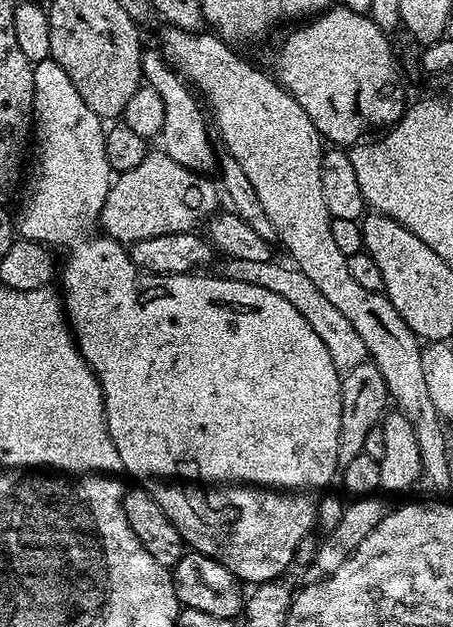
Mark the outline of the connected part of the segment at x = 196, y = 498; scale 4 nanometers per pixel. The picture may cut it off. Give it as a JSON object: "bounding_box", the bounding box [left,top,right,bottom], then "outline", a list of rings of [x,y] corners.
{"bounding_box":[16,59,343,587],"outline":[[[43,59],[40,63],[37,62],[34,65],[34,116],[32,118],[32,165],[34,161],[34,170],[31,173],[29,170],[28,176],[24,181],[24,188],[21,190],[21,193],[23,193],[22,202],[18,205],[18,217],[16,213],[17,236],[28,241],[40,243],[54,251],[59,251],[59,248],[66,255],[66,262],[63,265],[61,262],[60,265],[60,281],[62,277],[62,289],[60,288],[60,291],[63,300],[66,302],[67,320],[75,335],[75,340],[78,342],[82,357],[90,364],[91,371],[96,375],[96,379],[100,383],[100,391],[104,399],[106,422],[108,423],[108,435],[112,435],[112,443],[116,443],[116,455],[120,455],[120,463],[122,464],[123,470],[127,474],[130,472],[138,480],[135,482],[141,488],[146,489],[148,495],[152,495],[152,499],[156,499],[156,503],[160,503],[164,515],[168,515],[168,519],[172,519],[176,531],[180,531],[180,535],[193,552],[208,555],[212,559],[216,559],[216,563],[224,563],[224,567],[228,567],[228,571],[232,571],[232,575],[236,575],[238,580],[247,586],[253,587],[262,585],[266,581],[274,581],[287,572],[285,569],[290,564],[292,566],[295,564],[298,556],[298,545],[311,536],[310,528],[312,530],[315,528],[318,519],[318,503],[324,493],[322,488],[333,477],[335,480],[336,474],[339,472],[338,440],[340,439],[340,403],[342,402],[343,374],[336,367],[336,363],[332,363],[332,355],[328,355],[328,347],[324,347],[324,339],[320,339],[320,335],[316,335],[316,331],[312,331],[312,323],[308,323],[308,319],[304,319],[304,315],[300,315],[300,311],[296,311],[296,307],[292,307],[292,303],[288,303],[288,299],[284,299],[284,295],[276,295],[276,291],[268,291],[268,287],[234,281],[231,277],[225,275],[219,275],[219,277],[202,277],[206,275],[199,275],[197,272],[149,273],[140,267],[136,267],[136,263],[132,263],[127,246],[123,242],[114,241],[112,238],[107,237],[105,232],[100,231],[98,226],[100,214],[112,184],[112,170],[108,163],[108,155],[104,155],[105,138],[106,129],[104,128],[103,118],[98,117],[96,111],[92,111],[92,107],[88,107],[88,103],[84,103],[84,99],[80,99],[80,91],[76,91],[76,87],[72,87],[72,79],[68,79],[68,75],[64,72],[64,67],[60,67],[60,63],[49,59]]]}

